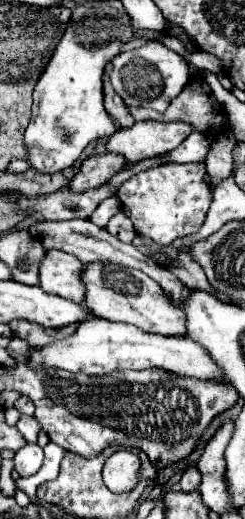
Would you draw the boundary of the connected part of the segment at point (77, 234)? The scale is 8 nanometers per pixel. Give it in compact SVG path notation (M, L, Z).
M69 219L69 221L49 221L49 223L35 223L31 225L33 235L45 235L45 249L61 249L65 253L75 255L77 259L81 259L83 263L89 261L111 261L123 267L131 267L131 269L139 269L143 273L147 273L153 281L157 281L167 293L171 293L171 297L177 303L183 303L185 297L189 295L189 289L181 285L181 281L177 277L173 277L167 269L163 269L161 265L153 263L145 253L141 253L135 245L127 245L121 243L117 237L113 237L107 229L101 229L97 225L93 225L89 219Z

